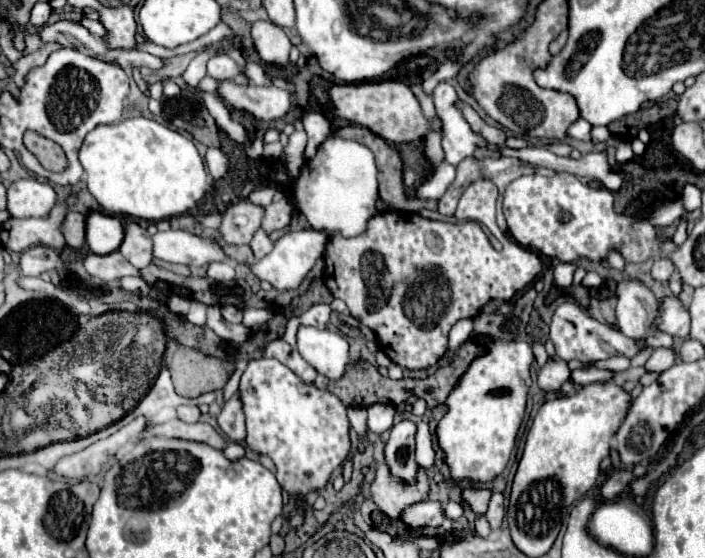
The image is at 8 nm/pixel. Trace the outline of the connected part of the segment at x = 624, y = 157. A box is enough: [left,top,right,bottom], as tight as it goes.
[615,143,633,163]

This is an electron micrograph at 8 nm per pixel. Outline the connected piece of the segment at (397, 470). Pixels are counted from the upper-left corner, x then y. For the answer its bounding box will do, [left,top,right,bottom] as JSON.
[385,419,417,479]

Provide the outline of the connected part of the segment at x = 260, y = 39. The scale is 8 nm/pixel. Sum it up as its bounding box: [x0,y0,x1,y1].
[251,21,293,65]

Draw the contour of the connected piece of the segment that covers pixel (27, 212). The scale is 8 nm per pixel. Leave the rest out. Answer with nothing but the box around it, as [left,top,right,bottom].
[7,179,55,217]

